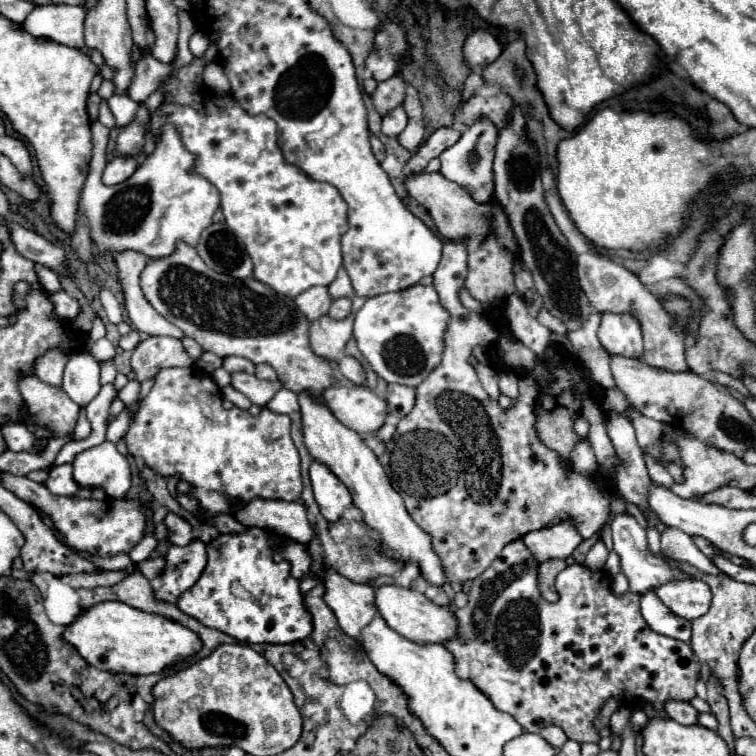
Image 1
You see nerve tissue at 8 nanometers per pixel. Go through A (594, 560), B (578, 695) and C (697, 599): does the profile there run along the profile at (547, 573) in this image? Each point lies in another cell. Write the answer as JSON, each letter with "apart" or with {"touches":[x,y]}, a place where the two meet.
{"A":"apart","B":{"touches":[554,586]},"C":"apart"}

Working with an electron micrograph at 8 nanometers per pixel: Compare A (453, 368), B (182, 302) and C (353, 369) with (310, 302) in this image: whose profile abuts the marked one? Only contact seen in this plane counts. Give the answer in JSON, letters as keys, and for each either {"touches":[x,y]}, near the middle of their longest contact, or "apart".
{"A":"apart","B":{"touches":[300,311]},"C":"apart"}

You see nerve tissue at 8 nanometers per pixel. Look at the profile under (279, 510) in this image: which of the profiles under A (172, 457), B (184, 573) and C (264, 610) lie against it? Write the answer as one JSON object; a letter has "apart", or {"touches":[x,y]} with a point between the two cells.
{"A":{"touches":[264,499]},"B":"apart","C":{"touches":[256,526]}}

